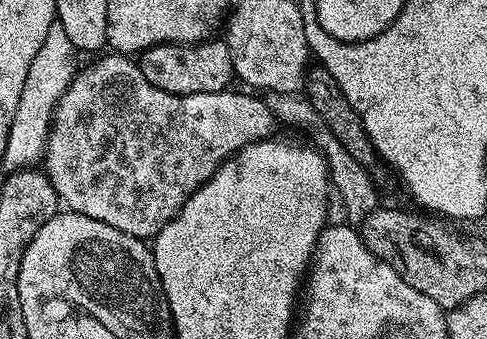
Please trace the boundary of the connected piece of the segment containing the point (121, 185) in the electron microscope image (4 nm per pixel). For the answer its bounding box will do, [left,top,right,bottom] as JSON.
[42,56,278,239]

